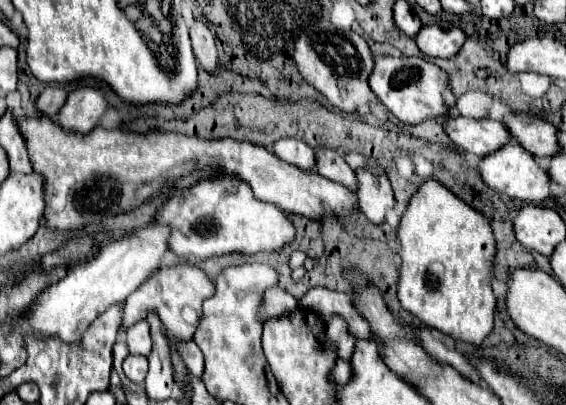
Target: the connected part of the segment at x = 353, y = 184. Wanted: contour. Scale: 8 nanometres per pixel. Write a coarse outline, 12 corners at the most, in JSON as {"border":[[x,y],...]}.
{"border":[[317,150],[317,172],[349,190],[357,174],[343,154]]}

